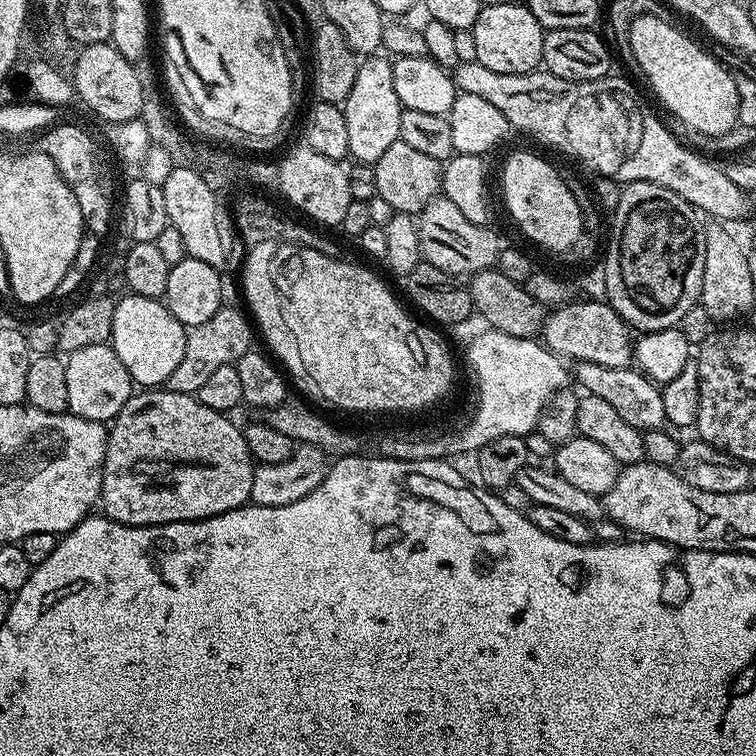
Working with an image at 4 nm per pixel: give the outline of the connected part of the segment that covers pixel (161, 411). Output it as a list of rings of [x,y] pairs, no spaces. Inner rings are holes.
[[[157,386],[151,390],[137,391],[122,406],[116,419],[111,421],[108,428],[108,445],[106,446],[106,458],[102,470],[102,490],[100,491],[100,504],[103,515],[108,516],[119,524],[130,526],[154,526],[155,524],[173,524],[174,522],[186,522],[187,520],[205,520],[218,514],[226,514],[235,508],[243,508],[252,499],[250,486],[254,486],[254,470],[257,465],[252,459],[250,450],[246,446],[246,438],[243,431],[225,413],[218,410],[210,410],[210,406],[202,406],[202,402],[190,394],[178,394],[172,392],[166,386]]]

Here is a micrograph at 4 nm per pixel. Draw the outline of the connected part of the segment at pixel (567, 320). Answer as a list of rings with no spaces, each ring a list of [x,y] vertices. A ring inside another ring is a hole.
[[[606,302],[574,303],[564,303],[547,313],[542,329],[543,343],[568,362],[590,362],[607,368],[629,367],[634,360],[634,336],[628,323]]]

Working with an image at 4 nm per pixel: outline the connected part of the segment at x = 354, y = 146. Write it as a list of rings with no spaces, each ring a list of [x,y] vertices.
[[[376,54],[360,64],[354,86],[343,102],[346,130],[350,137],[349,157],[358,164],[375,166],[378,158],[386,154],[394,141],[400,139],[400,113],[398,94],[394,91],[392,65],[383,55]]]

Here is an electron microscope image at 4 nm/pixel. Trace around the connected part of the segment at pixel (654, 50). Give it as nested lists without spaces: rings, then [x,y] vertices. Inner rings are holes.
[[[653,16],[634,18],[628,35],[628,48],[644,71],[652,92],[664,103],[672,116],[677,116],[688,128],[704,136],[724,136],[738,124],[736,76],[728,73],[710,53],[699,48],[684,32],[679,32],[672,22]]]

